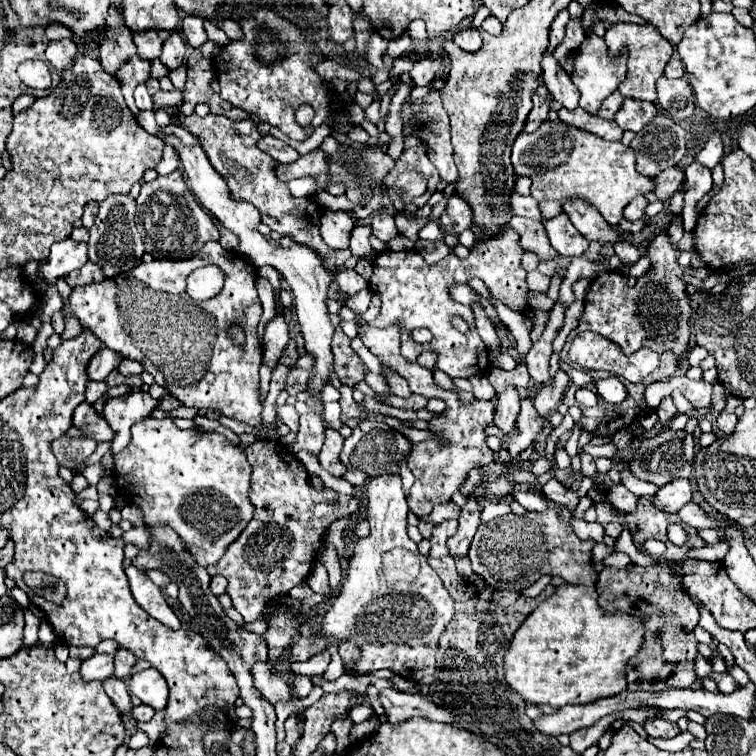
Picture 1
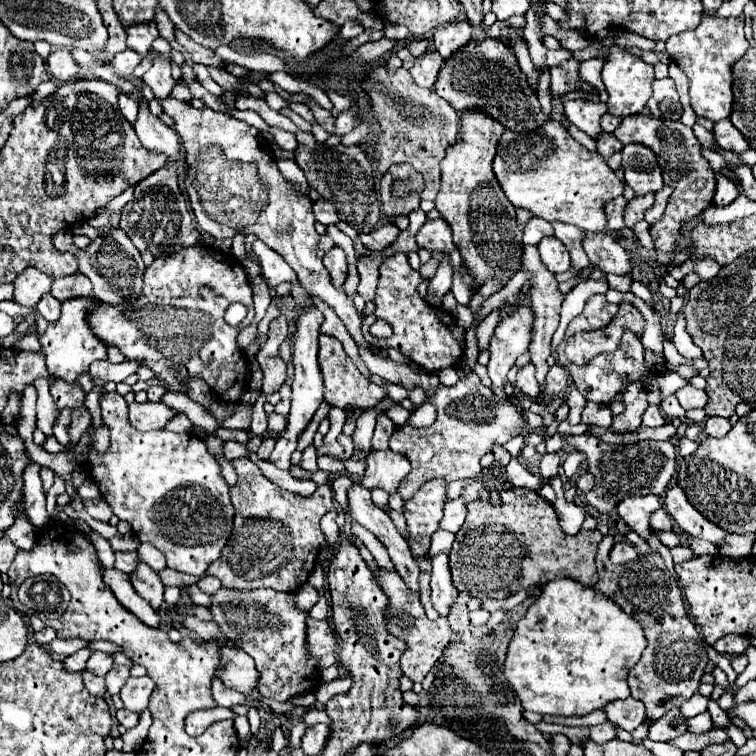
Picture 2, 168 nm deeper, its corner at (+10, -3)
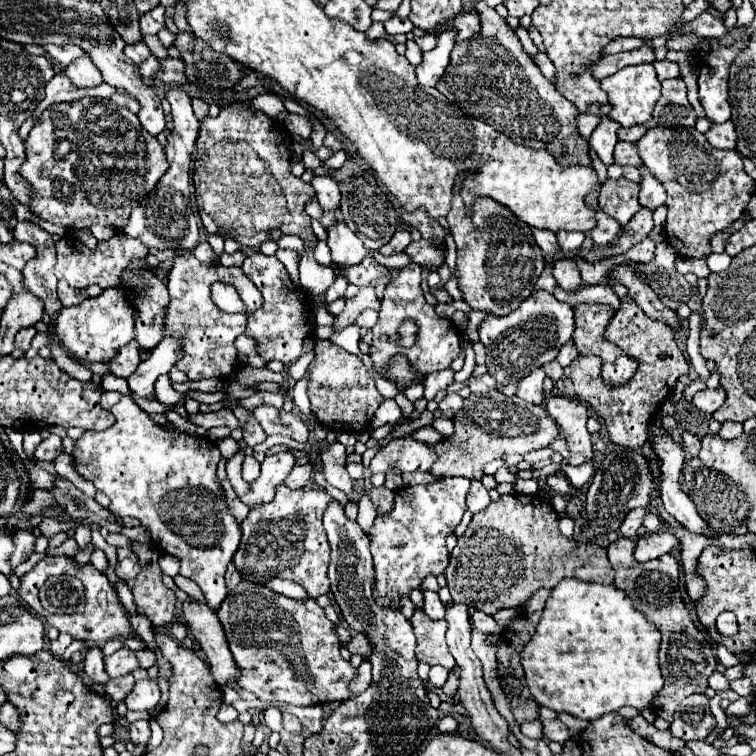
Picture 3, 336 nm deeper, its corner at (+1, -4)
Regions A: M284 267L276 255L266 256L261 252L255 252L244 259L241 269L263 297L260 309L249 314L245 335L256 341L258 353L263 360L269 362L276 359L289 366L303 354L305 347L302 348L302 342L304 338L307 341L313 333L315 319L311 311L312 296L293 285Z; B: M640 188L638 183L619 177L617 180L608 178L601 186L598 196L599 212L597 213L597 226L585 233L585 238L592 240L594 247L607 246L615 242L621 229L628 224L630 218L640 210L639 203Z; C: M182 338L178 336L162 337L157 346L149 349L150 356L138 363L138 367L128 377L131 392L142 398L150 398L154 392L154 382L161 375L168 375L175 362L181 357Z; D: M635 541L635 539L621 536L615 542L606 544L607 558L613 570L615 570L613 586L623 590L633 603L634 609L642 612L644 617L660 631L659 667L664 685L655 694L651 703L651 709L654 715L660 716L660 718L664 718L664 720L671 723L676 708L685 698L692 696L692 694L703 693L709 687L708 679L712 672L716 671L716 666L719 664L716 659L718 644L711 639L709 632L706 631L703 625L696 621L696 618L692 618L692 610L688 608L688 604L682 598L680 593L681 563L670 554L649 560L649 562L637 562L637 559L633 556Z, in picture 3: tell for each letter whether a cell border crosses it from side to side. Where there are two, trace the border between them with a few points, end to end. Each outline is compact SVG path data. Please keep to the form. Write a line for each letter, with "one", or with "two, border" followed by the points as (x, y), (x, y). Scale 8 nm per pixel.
A: one
B: two, border (599, 209), (601, 208), (621, 228)
C: one
D: one

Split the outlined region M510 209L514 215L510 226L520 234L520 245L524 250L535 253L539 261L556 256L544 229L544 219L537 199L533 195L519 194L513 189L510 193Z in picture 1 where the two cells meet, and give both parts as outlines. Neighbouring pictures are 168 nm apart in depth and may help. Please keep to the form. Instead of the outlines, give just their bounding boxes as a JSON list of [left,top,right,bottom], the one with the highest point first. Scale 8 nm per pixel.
[[510,189,544,221],[510,215,556,261]]

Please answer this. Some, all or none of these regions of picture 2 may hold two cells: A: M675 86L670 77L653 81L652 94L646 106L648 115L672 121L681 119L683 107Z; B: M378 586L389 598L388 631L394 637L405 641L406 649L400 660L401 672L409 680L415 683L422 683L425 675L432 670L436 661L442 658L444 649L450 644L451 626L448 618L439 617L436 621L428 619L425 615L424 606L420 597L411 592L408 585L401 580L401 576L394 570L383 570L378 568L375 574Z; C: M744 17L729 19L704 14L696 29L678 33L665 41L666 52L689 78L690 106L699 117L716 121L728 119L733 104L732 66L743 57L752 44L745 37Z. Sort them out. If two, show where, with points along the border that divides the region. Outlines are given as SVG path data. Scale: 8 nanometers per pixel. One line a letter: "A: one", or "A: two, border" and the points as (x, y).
A: one
B: one
C: one

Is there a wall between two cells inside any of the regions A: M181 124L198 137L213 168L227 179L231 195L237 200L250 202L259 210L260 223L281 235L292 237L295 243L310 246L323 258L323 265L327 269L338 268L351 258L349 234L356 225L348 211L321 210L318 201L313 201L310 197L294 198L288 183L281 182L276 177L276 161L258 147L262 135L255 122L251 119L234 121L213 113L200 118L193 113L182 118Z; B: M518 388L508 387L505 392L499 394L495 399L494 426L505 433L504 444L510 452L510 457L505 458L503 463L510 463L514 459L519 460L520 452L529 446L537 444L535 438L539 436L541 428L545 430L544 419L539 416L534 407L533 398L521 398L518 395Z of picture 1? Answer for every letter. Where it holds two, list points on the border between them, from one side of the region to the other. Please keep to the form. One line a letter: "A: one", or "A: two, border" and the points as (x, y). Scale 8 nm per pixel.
A: two, border (321, 210), (318, 219), (320, 237), (332, 248), (348, 249)
B: two, border (521, 398), (515, 429), (505, 438)

